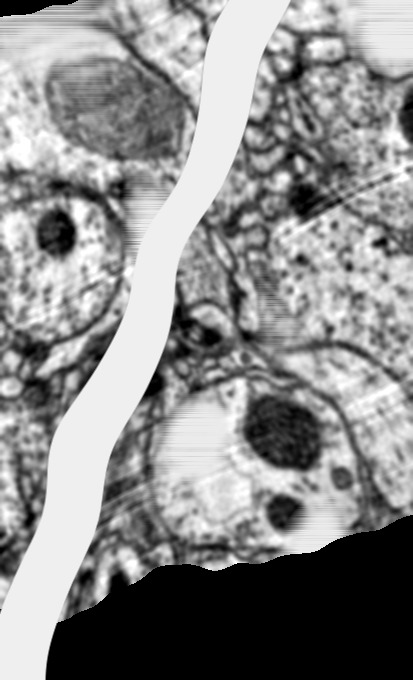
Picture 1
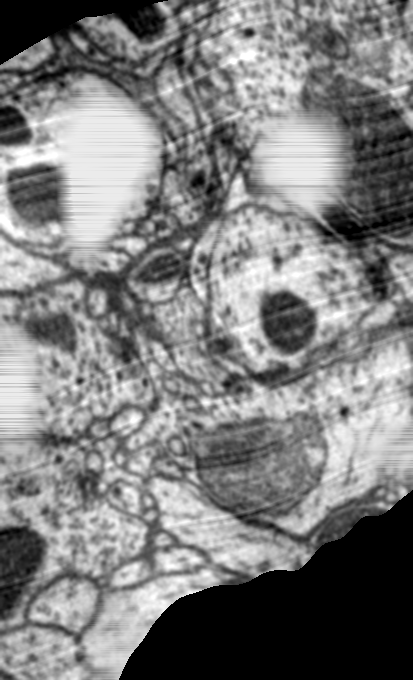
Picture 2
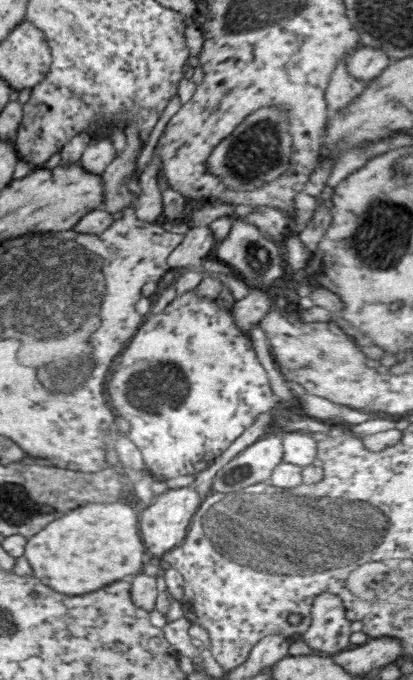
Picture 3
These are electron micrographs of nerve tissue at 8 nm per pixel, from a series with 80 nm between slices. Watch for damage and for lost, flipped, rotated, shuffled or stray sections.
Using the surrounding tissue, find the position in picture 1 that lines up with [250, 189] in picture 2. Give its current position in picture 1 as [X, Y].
[40, 357]

